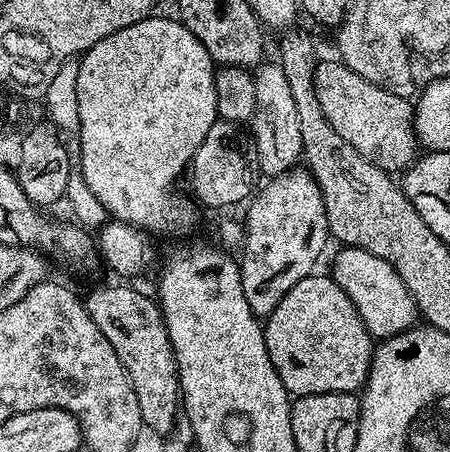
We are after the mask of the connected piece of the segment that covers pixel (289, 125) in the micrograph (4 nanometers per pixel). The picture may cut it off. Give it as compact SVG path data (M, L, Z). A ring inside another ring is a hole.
M264 61L254 68L257 105L254 117L249 120L250 130L257 145L259 170L264 176L274 177L292 170L302 160L301 120L297 118L297 104L289 89L285 69L278 61Z

